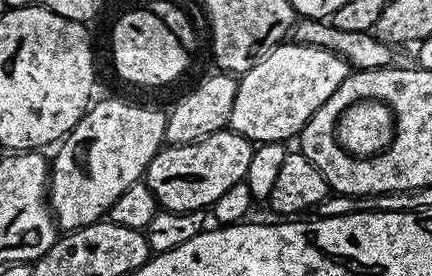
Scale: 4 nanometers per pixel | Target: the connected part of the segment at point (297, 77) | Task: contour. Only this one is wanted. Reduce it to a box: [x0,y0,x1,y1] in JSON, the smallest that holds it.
[228,43,349,143]

